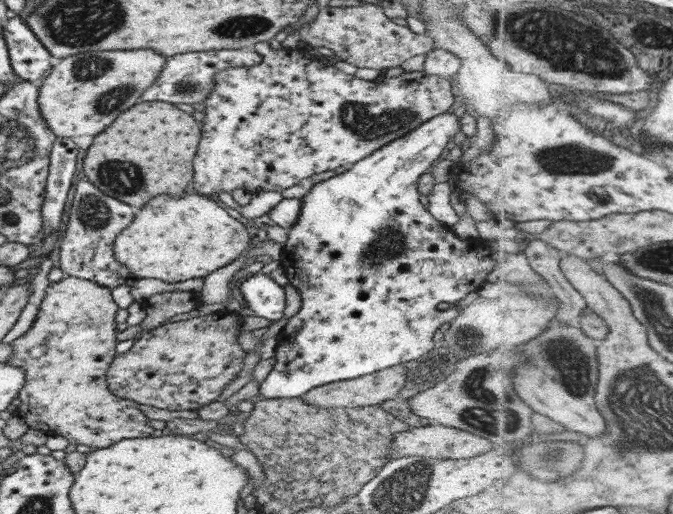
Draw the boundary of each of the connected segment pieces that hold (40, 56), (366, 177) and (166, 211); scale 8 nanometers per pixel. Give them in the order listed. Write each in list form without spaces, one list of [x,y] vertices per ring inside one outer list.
[[[10,15],[3,26],[3,35],[12,70],[20,79],[34,82],[53,66],[50,60],[54,57],[18,15]]]
[[[447,112],[440,114],[430,121],[424,122],[415,130],[410,131],[409,134],[398,138],[398,140],[392,140],[382,148],[375,150],[370,156],[349,166],[348,170],[343,174],[338,174],[314,184],[311,190],[301,198],[299,217],[297,222],[293,224],[294,226],[288,230],[288,240],[282,247],[278,259],[280,261],[279,266],[286,273],[289,284],[299,292],[302,304],[300,310],[287,320],[285,327],[280,332],[272,371],[259,384],[261,398],[297,398],[317,386],[366,377],[385,370],[385,368],[403,364],[409,360],[416,360],[437,346],[432,339],[434,332],[438,328],[444,330],[459,315],[458,307],[440,306],[440,304],[454,304],[458,300],[462,300],[470,292],[485,291],[490,272],[494,270],[495,266],[498,266],[497,260],[501,259],[501,252],[495,250],[495,244],[500,239],[503,239],[503,230],[490,227],[483,237],[461,240],[451,228],[438,222],[418,199],[417,180],[422,174],[431,170],[434,161],[440,158],[446,144],[453,140],[454,135],[460,132],[461,127],[458,116],[453,113],[447,114]]]
[[[166,194],[152,198],[134,218],[121,234],[118,234],[113,245],[114,258],[130,269],[136,279],[156,278],[161,282],[182,282],[194,278],[206,278],[211,272],[228,266],[232,261],[246,252],[255,237],[250,233],[248,225],[240,219],[228,215],[224,207],[218,205],[217,200],[210,200],[206,196],[190,194],[184,198],[170,198]]]

